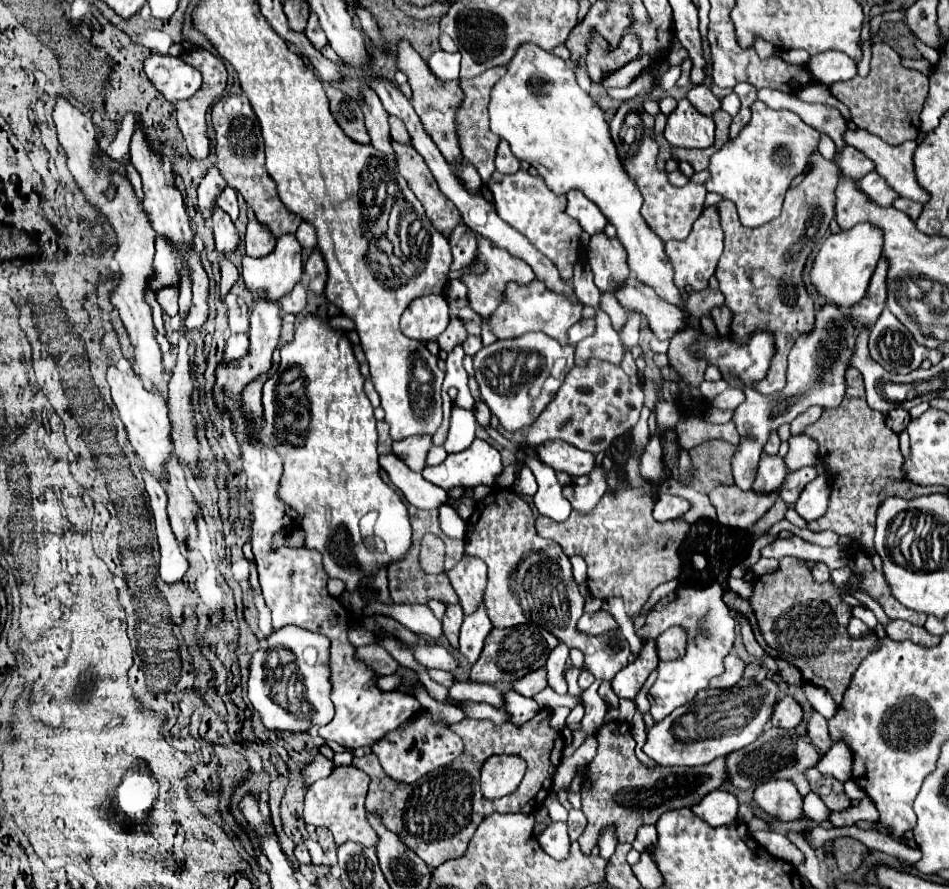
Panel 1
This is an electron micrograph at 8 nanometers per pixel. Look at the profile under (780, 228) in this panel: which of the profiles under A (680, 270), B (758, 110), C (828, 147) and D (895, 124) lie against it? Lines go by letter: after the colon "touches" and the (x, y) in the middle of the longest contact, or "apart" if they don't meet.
A: touches (723, 238)
B: touches (757, 225)
C: touches (824, 157)
D: apart

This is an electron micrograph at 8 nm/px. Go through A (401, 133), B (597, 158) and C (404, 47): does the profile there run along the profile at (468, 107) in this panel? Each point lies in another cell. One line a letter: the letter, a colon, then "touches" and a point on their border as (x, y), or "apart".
A: apart
B: touches (488, 104)
C: touches (456, 122)

